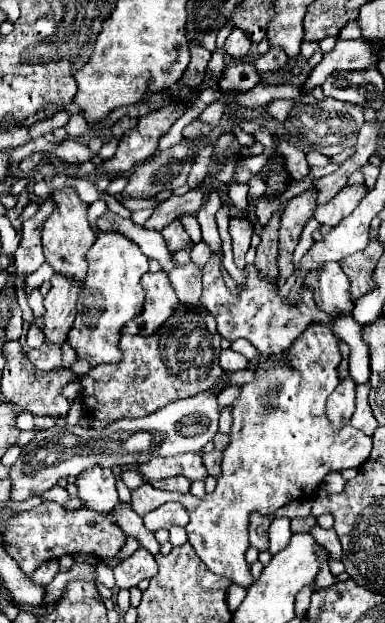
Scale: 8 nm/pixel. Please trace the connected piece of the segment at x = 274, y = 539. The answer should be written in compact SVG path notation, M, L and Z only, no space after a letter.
M279 517L271 523L269 529L269 551L275 555L281 551L291 539L291 527L289 527L289 517Z

